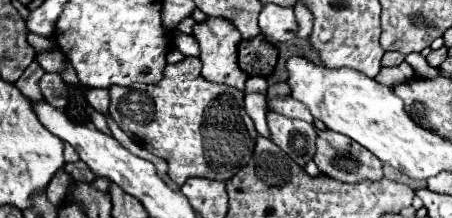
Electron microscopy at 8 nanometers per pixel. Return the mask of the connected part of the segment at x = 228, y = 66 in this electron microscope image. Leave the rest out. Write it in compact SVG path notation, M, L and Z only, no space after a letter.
M206 17L206 21L198 21L194 25L194 39L200 45L200 59L204 63L202 75L212 83L228 83L244 89L244 81L248 79L248 75L238 67L238 45L242 37L240 33L236 33L234 23L224 17Z

